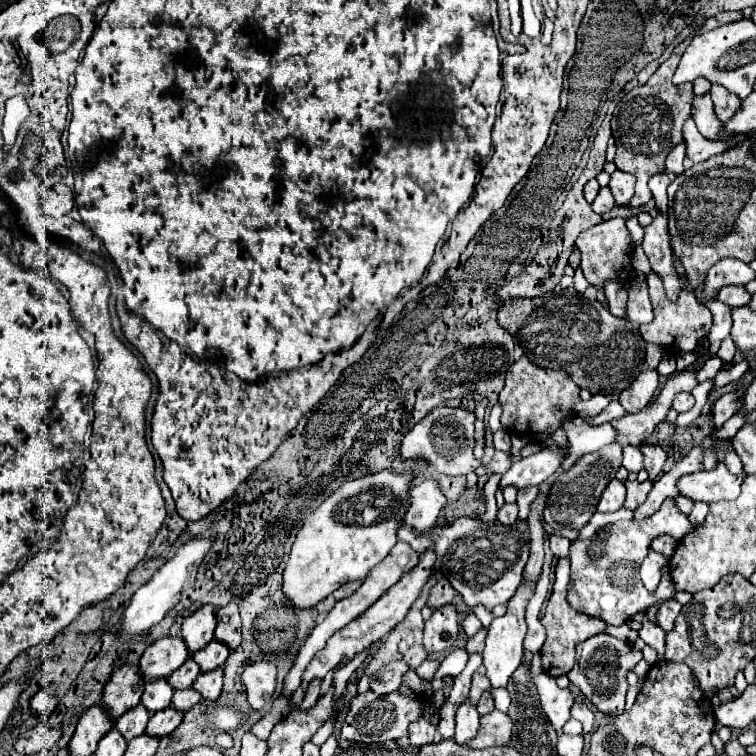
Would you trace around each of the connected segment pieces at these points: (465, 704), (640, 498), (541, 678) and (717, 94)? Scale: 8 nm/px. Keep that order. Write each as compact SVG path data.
M467 696L455 712L455 736L453 736L455 742L463 744L465 740L471 740L471 736L477 734L477 728L479 728L479 714Z
M635 480L635 482L625 482L625 486L627 486L625 508L627 508L627 510L635 510L639 504L645 502L645 498L647 498L653 482L651 482L651 480L645 480L643 484L639 484L639 482Z
M539 674L533 676L533 682L537 686L539 692L539 702L549 718L549 722L553 724L555 730L563 728L563 724L569 720L569 710L573 706L573 694L569 692L569 688L559 688L555 684L555 678L549 674Z
M713 84L711 86L711 98L713 98L715 116L721 122L729 120L729 116L733 116L733 112L739 108L739 98L733 96L733 92L729 92L727 88L723 88L721 84Z

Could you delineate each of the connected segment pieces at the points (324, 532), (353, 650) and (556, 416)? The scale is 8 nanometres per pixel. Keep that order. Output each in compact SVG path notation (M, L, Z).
M381 470L377 474L343 482L313 514L305 518L305 524L295 538L295 544L291 548L289 562L283 574L283 580L285 580L283 592L295 608L313 608L317 602L333 594L339 586L353 580L363 580L369 574L369 570L375 564L379 564L389 554L389 550L397 544L397 530L403 522L401 516L393 516L389 520L383 520L371 526L357 526L357 524L341 522L339 518L341 506L349 498L355 498L359 492L371 490L371 488L383 488L383 490L401 492L409 496L413 478L415 478L413 470L405 470L405 472Z
M433 552L421 554L421 564L417 564L417 566L419 566L419 568L415 568L415 570L409 572L409 574L405 574L393 588L389 588L389 592L385 592L385 596L381 596L371 608L367 608L365 614L361 614L359 618L355 618L353 622L349 622L345 628L341 628L339 632L335 632L335 634L327 640L325 648L321 648L321 650L313 656L313 660L309 662L309 666L305 668L305 672L303 672L303 676L301 676L303 694L307 694L307 688L309 688L309 684L311 684L313 680L323 680L325 674L327 674L329 670L337 668L343 660L353 660L359 652L363 652L363 650L367 650L369 646L381 642L381 640L385 638L385 634L387 634L395 624L399 624L399 622L405 618L405 614L409 612L413 600L419 596L423 584L425 584L427 578L431 576Z
M525 356L513 362L505 374L505 386L499 394L499 404L503 408L501 424L515 434L539 434L539 432L553 432L561 426L563 418L573 414L573 404L579 402L579 390L569 374L537 368Z

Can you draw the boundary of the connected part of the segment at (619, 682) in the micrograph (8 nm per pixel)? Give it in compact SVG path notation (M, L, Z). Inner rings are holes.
M595 634L589 640L577 644L577 660L567 674L571 684L575 684L603 714L621 714L625 706L627 692L627 672L643 658L643 654L619 638L609 634Z

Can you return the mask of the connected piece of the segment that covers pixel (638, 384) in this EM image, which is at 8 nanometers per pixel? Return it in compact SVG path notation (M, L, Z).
M645 370L633 380L633 384L629 388L625 388L621 392L619 402L621 402L621 406L627 412L639 412L647 404L651 404L657 388L659 388L659 374L657 374L657 370Z

